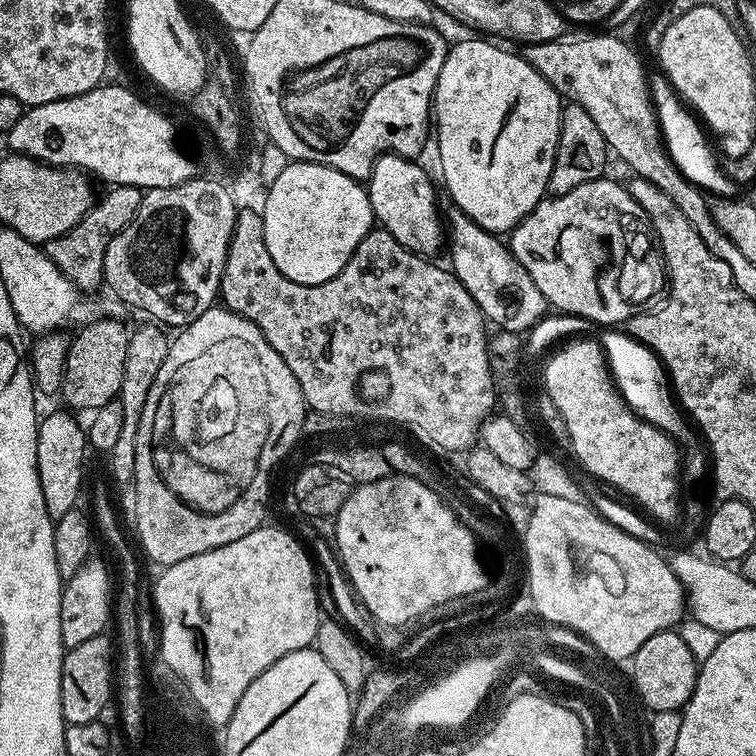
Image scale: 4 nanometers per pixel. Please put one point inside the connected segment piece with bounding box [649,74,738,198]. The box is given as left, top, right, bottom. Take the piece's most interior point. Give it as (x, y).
(684, 137)

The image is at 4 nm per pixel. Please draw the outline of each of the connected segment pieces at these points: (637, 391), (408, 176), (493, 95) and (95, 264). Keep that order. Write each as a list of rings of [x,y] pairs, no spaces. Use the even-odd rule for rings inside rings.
[[[608,330],[600,338],[601,348],[604,349],[605,359],[612,374],[613,383],[619,389],[621,396],[629,408],[648,424],[662,429],[677,445],[684,447],[682,474],[685,481],[698,482],[705,479],[708,470],[708,452],[701,435],[695,430],[685,413],[679,409],[675,399],[668,389],[667,373],[656,355],[644,344],[640,344],[627,333],[618,330]]]
[[[392,152],[377,155],[366,187],[375,223],[385,228],[404,248],[432,258],[443,244],[445,247],[446,228],[442,223],[442,212],[436,209],[436,188],[427,170],[416,163],[415,159],[396,156]]]
[[[477,38],[472,41],[458,42],[449,47],[446,62],[442,62],[442,74],[438,74],[438,82],[436,83],[434,148],[436,144],[436,152],[440,155],[440,172],[444,175],[444,188],[448,191],[449,198],[452,199],[451,203],[455,207],[461,208],[482,230],[493,234],[508,234],[540,205],[540,201],[545,199],[548,192],[550,170],[554,166],[554,158],[558,150],[562,98],[550,86],[550,82],[546,82],[546,78],[542,78],[542,74],[538,74],[538,70],[534,70],[534,66],[526,63],[523,55],[516,53],[515,56],[514,53],[507,52],[506,49],[499,48],[499,46],[504,47],[491,39]]]
[[[117,184],[107,189],[104,197],[97,199],[87,212],[66,234],[49,240],[43,245],[44,253],[52,259],[54,266],[66,274],[71,284],[84,294],[92,294],[96,287],[104,284],[106,246],[129,224],[142,202],[144,192],[134,186]]]

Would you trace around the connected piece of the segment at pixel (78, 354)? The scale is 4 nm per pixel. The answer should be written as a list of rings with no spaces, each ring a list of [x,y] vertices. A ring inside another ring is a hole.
[[[97,318],[85,323],[75,337],[71,337],[64,371],[62,397],[69,409],[88,408],[95,410],[106,406],[106,402],[117,399],[122,386],[122,370],[126,370],[126,346],[130,335],[120,320]]]

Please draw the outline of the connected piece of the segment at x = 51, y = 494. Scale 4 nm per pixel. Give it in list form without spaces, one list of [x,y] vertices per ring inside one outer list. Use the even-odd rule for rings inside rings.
[[[52,412],[39,421],[36,430],[36,465],[42,498],[49,516],[57,518],[75,509],[80,503],[80,487],[84,484],[84,452],[86,453],[86,428],[75,420],[73,413]]]

